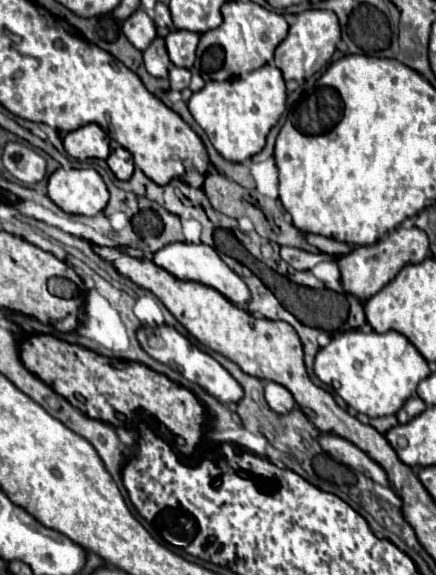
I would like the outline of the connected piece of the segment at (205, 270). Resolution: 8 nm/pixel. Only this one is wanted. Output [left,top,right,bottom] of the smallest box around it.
[153,243,251,307]

